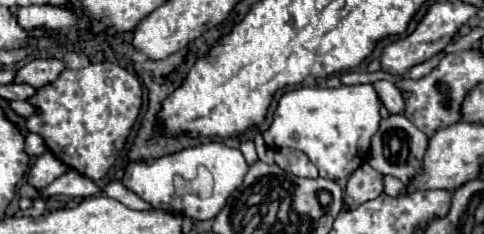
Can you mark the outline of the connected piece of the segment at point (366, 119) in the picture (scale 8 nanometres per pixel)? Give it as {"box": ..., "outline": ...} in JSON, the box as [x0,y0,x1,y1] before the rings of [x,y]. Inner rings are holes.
{"box":[264,84,382,180],"outline":[[[360,84],[360,86],[340,86],[340,88],[298,88],[286,92],[278,108],[274,112],[272,126],[264,132],[264,140],[268,148],[296,148],[302,150],[320,170],[322,178],[330,180],[346,180],[360,164],[368,158],[368,148],[372,136],[380,128],[380,108],[382,100],[372,84]]]}

